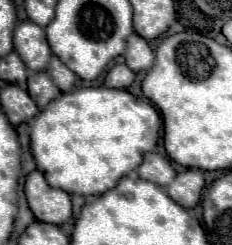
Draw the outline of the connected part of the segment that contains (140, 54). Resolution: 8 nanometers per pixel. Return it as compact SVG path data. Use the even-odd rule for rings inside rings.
M136 32L132 34L132 38L128 38L124 58L126 58L126 66L132 72L142 72L142 70L148 70L154 66L154 52L150 50L148 42L144 38L140 38Z

